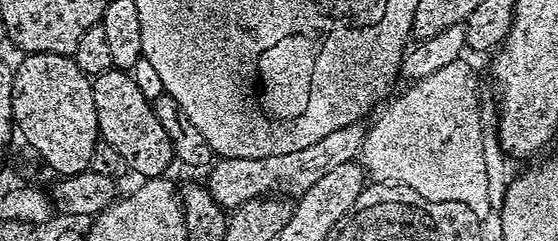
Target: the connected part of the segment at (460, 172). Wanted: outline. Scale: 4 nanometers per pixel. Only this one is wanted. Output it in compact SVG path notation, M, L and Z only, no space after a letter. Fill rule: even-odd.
M458 63L456 65L448 65L447 67L439 67L439 71L435 71L431 75L424 77L422 81L410 84L409 90L402 97L397 97L381 114L377 117L377 126L370 128L365 134L365 142L359 154L360 164L363 166L366 174L374 182L388 183L391 185L406 185L411 187L411 191L415 191L419 195L423 195L423 199L431 199L432 201L458 201L459 203L467 203L467 207L471 207L471 211L475 211L475 215L479 218L488 218L489 213L489 165L485 162L485 133L481 130L481 105L477 102L477 77L473 74L473 69L466 63Z

